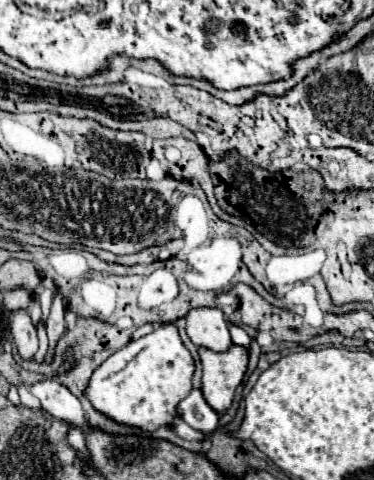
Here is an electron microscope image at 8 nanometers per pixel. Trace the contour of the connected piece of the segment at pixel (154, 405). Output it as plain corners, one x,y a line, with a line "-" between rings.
174,322
158,326
154,332
130,340
114,352
94,374
86,388
92,406
116,422
154,430
162,424
172,424
176,408
192,390
194,360
186,350

